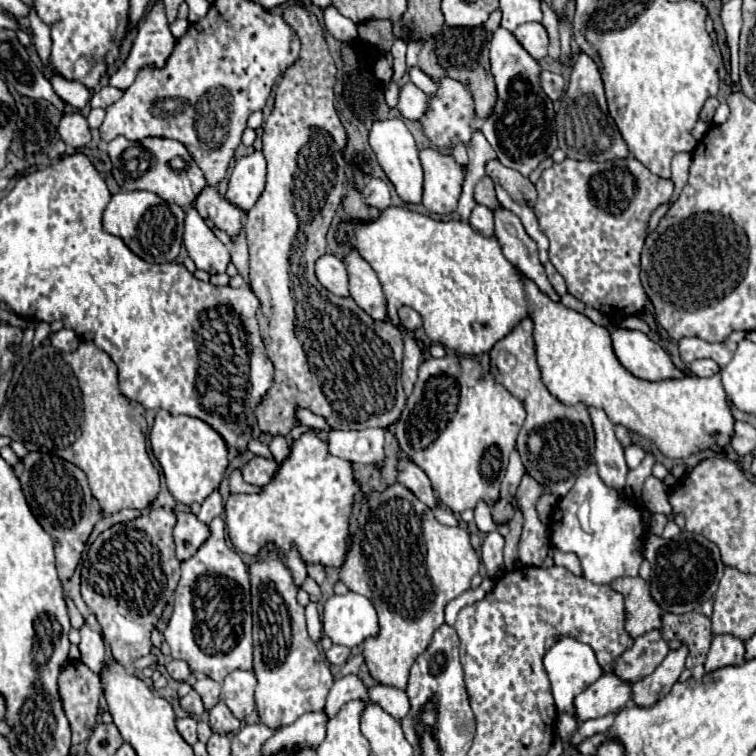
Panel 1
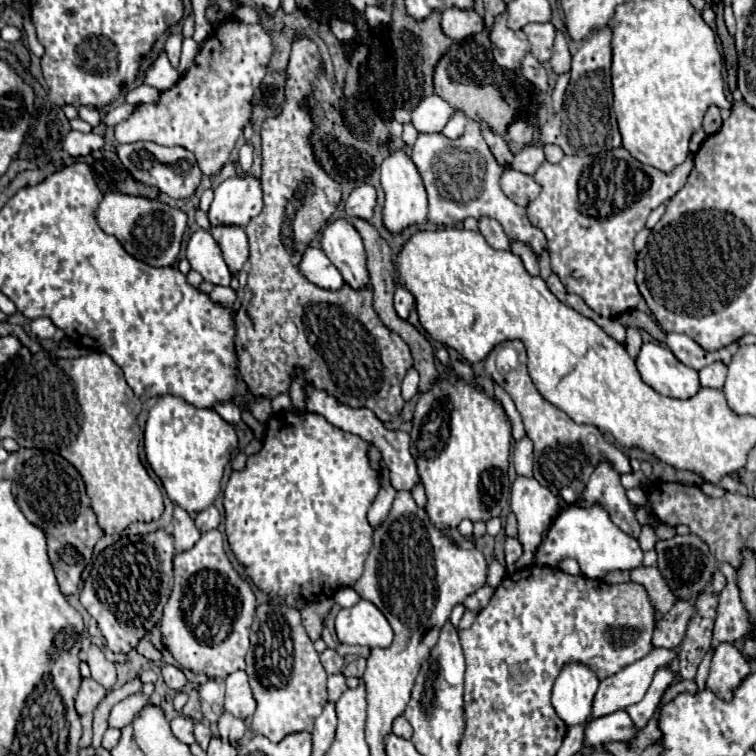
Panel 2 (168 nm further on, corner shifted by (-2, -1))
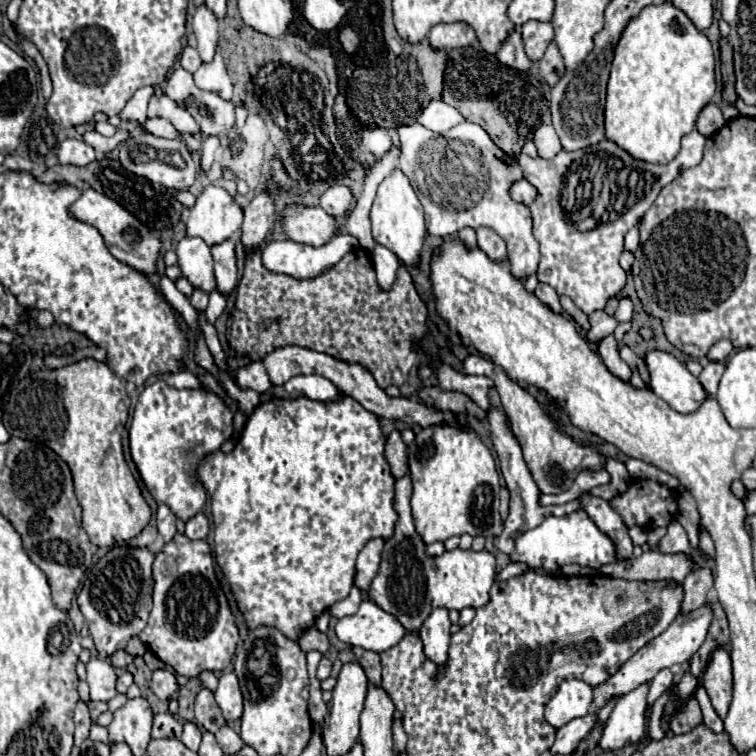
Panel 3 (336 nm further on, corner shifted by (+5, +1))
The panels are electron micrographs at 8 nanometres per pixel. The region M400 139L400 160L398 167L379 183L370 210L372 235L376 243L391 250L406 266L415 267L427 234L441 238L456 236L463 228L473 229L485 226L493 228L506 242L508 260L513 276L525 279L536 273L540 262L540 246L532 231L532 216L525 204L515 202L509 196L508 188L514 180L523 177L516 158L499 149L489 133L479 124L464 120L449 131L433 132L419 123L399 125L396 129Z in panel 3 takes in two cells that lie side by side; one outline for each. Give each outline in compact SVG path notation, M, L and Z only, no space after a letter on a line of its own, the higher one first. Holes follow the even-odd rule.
M468 120L456 124L443 133L433 132L419 123L399 125L396 130L400 139L398 167L409 178L417 198L421 201L427 233L441 239L455 237L456 232L466 227L493 228L493 231L506 242L513 276L525 279L530 274L536 273L540 262L540 246L532 231L531 212L527 205L515 202L508 193L512 182L523 177L516 158L499 149L489 137L489 133L485 132L479 124Z
M399 167L379 183L370 210L370 221L376 243L391 250L404 265L415 267L418 264L424 238L428 234L424 222L424 209L409 178Z

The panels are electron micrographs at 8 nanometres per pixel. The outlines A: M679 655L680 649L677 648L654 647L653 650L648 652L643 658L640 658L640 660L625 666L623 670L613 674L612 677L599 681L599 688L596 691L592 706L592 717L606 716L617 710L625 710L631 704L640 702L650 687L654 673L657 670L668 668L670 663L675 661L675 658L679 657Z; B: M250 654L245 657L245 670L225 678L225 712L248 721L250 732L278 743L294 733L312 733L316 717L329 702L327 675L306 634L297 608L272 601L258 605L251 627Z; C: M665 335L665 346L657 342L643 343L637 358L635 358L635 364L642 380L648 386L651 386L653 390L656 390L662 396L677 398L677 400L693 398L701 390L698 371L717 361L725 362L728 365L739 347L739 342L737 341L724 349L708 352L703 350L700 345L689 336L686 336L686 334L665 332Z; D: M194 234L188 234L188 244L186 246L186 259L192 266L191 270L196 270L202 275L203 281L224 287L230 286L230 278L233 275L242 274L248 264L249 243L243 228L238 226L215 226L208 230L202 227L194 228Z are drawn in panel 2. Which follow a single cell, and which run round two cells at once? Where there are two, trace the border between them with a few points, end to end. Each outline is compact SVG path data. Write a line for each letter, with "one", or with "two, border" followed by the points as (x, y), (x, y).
A: one
B: two, border (245, 670), (248, 685), (255, 702), (253, 714), (249, 720)
C: two, border (665, 346), (683, 363), (697, 371)
D: two, border (209, 231), (221, 252), (231, 273)

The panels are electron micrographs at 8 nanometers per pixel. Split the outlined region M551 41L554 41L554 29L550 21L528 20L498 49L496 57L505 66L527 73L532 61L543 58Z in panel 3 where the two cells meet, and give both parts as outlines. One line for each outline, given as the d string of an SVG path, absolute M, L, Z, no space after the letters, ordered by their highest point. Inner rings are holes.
M528 20L519 29L524 42L524 50L532 61L539 61L543 58L547 47L554 41L554 29L551 22L539 22Z
M519 30L513 32L509 40L502 45L501 49L498 49L496 57L505 66L520 70L520 72L527 73L527 70L531 68L532 60L524 50L522 34L520 34Z

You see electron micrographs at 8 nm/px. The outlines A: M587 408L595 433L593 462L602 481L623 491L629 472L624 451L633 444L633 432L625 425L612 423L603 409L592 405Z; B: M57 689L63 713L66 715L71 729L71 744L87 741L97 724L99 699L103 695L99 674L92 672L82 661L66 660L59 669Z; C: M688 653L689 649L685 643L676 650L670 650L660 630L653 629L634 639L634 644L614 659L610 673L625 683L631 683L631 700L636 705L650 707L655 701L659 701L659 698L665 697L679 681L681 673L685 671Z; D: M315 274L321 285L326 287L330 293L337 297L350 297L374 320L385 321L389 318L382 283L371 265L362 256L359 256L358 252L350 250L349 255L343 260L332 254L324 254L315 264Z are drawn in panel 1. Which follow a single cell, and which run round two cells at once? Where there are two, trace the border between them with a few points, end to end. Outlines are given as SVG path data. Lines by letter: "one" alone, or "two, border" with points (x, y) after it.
A: two, border (615, 424), (614, 435), (624, 449)
B: one
C: two, border (671, 650), (663, 657), (653, 671), (631, 684)
D: two, border (343, 259), (347, 270), (350, 296)

